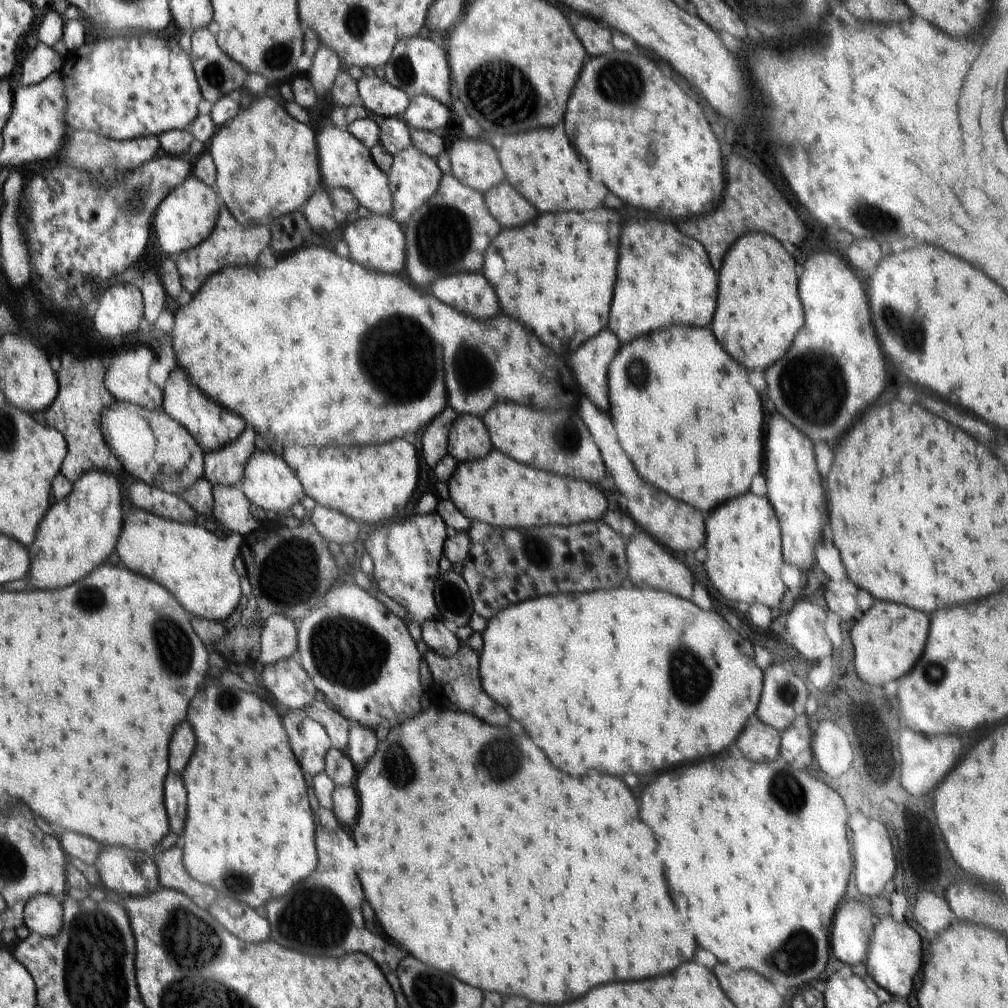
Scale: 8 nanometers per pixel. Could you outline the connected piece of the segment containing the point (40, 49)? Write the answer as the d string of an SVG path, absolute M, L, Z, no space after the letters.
M38 43L26 56L22 66L20 84L23 87L42 82L48 75L58 73L64 64L64 58L52 47Z

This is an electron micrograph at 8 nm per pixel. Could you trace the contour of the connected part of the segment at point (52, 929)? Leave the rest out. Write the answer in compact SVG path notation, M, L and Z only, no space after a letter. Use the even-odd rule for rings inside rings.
M39 894L27 903L25 926L30 933L52 937L62 930L62 902L47 894Z

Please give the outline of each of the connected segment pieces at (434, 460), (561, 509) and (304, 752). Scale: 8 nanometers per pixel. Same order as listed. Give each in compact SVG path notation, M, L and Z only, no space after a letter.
M447 405L430 424L427 424L422 438L422 454L430 468L434 468L447 454L450 428L458 416L459 413Z
M496 449L480 460L459 463L447 486L450 500L464 516L493 527L519 529L542 524L569 527L584 520L600 520L608 508L604 492L594 484L528 468Z
M286 710L282 724L290 738L290 746L304 772L319 775L325 772L325 760L331 747L326 729L303 711Z

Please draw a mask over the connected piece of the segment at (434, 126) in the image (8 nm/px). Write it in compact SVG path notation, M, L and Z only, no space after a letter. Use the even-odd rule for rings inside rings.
M415 95L408 105L402 120L408 128L441 133L453 120L450 108L426 95Z

